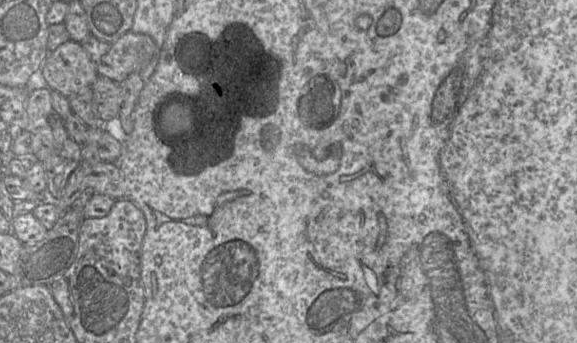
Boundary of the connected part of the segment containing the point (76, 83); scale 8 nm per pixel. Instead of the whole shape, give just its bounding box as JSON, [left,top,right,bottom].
[40,40,99,98]

